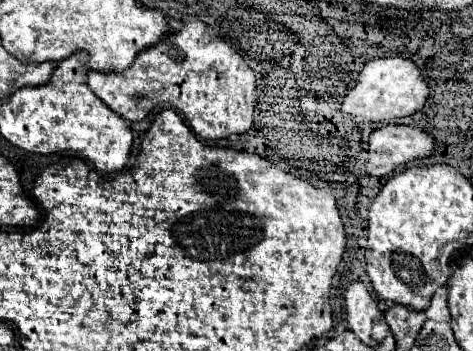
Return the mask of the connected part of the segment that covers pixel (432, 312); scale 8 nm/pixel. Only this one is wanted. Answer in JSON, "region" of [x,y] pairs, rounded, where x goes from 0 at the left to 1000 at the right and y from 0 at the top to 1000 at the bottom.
{"region":[[[943,818],[926,823],[913,846],[909,875],[901,880],[901,903],[918,909],[918,915],[951,915],[951,886],[947,886],[943,852],[947,852],[947,823]]]}

